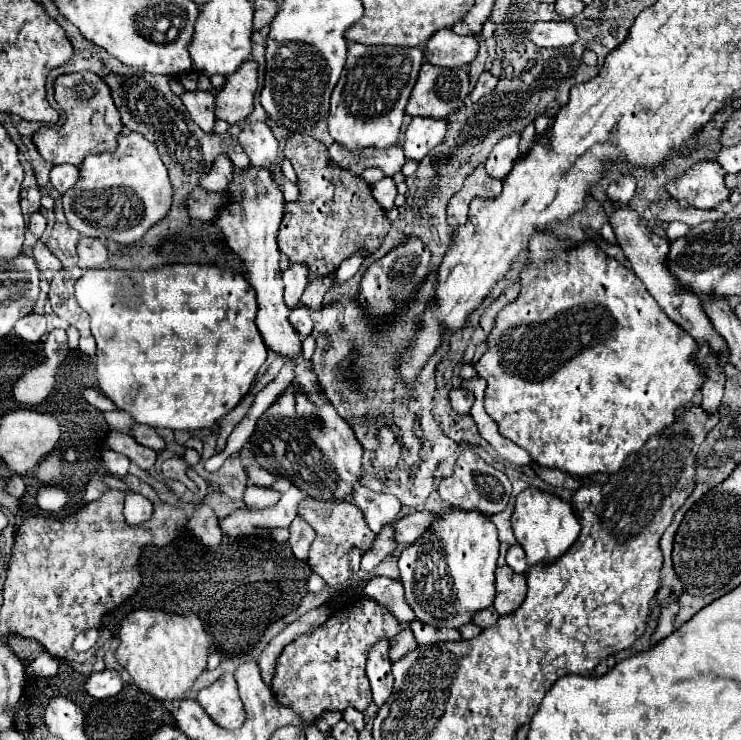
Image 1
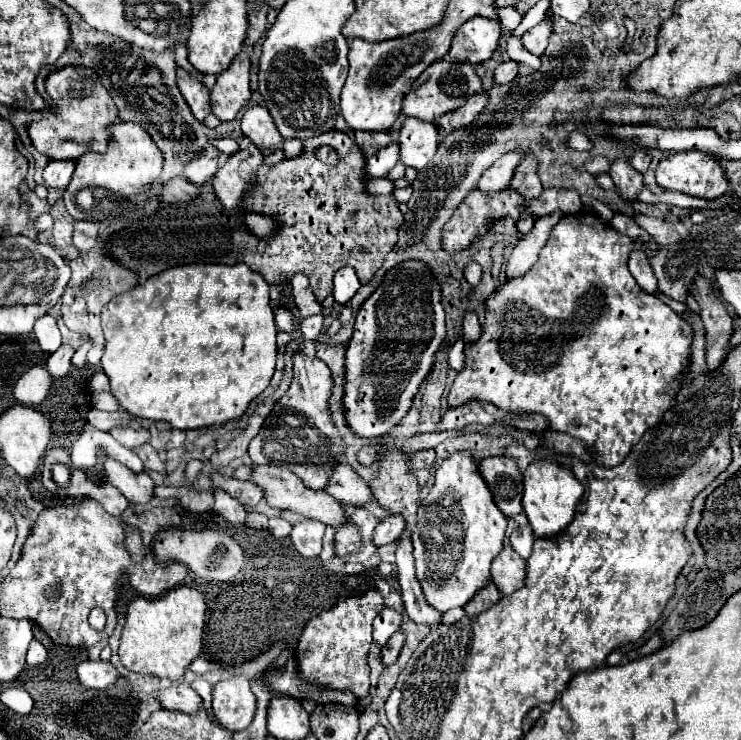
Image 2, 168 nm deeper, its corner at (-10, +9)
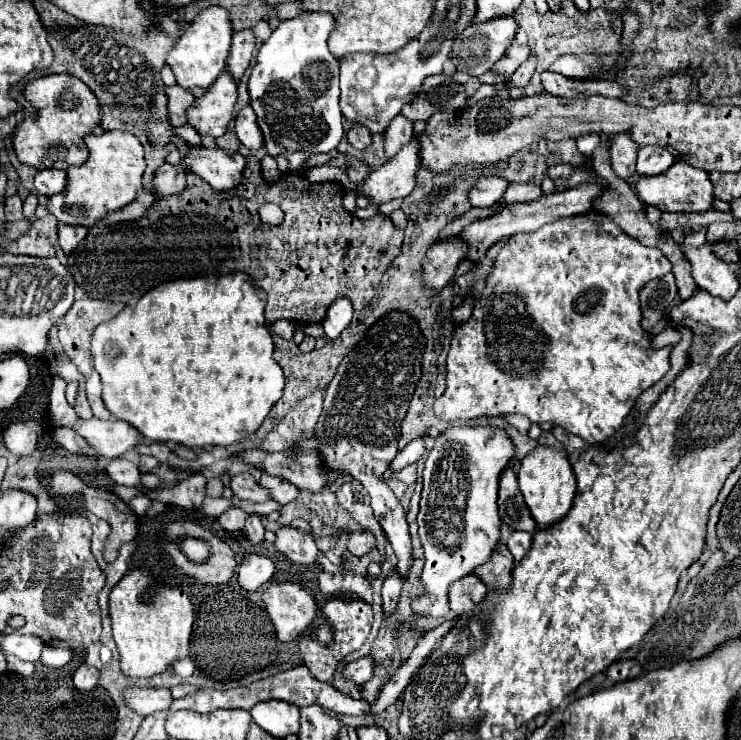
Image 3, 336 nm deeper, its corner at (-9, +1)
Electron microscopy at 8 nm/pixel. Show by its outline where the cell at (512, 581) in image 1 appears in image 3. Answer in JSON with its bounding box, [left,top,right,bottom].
[474,542,514,588]

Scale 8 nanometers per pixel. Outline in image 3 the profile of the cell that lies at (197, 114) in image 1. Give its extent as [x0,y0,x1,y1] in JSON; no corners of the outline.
[164,84,194,126]

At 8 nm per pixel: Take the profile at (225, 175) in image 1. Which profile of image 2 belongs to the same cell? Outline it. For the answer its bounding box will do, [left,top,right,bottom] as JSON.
[185,146,225,186]

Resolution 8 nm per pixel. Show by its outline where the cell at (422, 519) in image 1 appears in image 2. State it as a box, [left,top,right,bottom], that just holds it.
[373,514,407,546]

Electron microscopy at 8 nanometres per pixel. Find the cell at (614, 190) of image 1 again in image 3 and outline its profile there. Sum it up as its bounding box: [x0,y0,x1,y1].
[636,146,674,176]

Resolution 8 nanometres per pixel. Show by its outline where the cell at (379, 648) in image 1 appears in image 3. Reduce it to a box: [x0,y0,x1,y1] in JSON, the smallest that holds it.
[382,568,404,616]

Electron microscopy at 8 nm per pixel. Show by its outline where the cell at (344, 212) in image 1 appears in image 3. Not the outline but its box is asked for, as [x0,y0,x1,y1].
[68,156,404,326]

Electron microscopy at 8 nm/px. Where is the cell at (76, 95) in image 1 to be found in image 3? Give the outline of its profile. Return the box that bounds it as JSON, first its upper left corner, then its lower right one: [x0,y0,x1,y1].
[12,74,102,170]

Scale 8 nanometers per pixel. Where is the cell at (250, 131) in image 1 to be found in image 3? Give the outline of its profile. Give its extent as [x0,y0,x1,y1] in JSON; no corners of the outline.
[236,106,264,150]

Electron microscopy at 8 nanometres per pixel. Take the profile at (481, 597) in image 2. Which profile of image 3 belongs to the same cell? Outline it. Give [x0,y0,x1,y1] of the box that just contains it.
[448,574,486,614]

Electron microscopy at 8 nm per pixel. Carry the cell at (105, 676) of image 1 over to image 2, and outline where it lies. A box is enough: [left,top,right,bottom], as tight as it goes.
[77,660,119,688]

